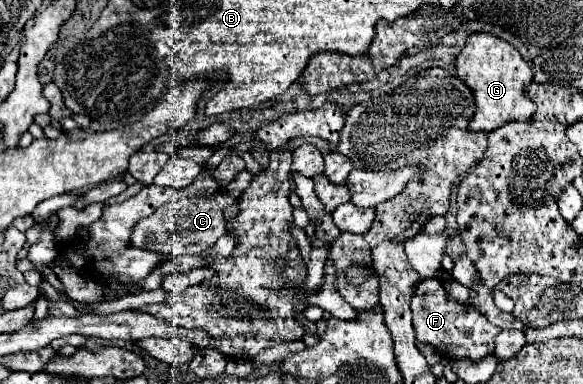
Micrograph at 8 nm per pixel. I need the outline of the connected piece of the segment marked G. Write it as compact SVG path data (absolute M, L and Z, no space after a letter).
M475 33L467 39L465 47L455 59L457 77L467 83L475 95L475 113L469 121L469 131L493 131L507 121L531 121L535 103L527 95L527 87L533 79L531 65L519 55L519 51L495 35Z

